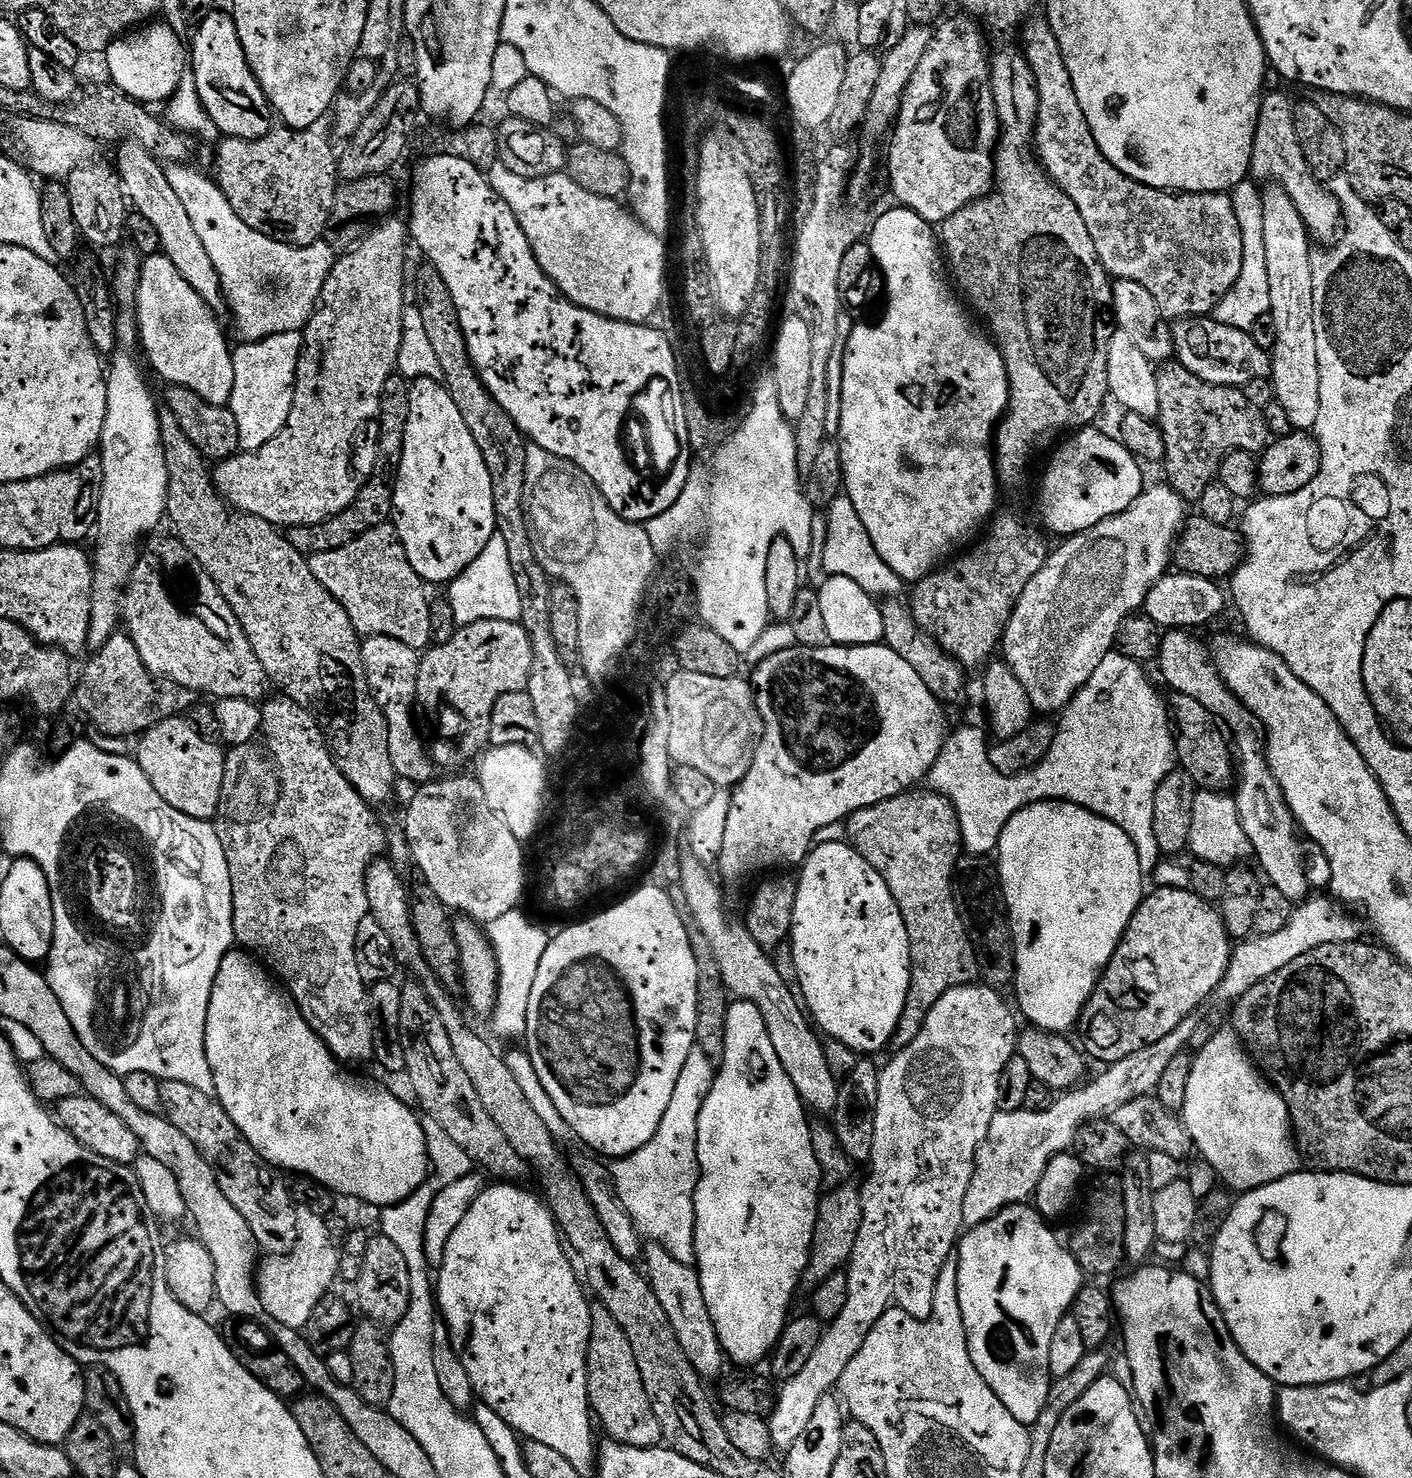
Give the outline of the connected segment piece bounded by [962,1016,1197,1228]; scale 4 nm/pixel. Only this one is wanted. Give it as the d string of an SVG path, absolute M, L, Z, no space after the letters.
M1188 1016L1178 1026L1174 1026L1174 1030L1166 1034L1166 1038L1154 1042L1154 1046L1146 1046L1130 1054L1130 1058L1122 1058L1107 1065L1097 1080L1089 1079L1083 1086L1065 1091L1061 1100L1060 1097L1053 1099L1050 1110L1021 1110L1012 1113L997 1111L976 1155L976 1169L966 1190L966 1198L962 1202L965 1225L968 1228L976 1228L984 1220L997 1216L1004 1208L1025 1203L1039 1186L1047 1164L1060 1153L1067 1153L1075 1145L1076 1131L1079 1128L1091 1124L1094 1120L1111 1117L1113 1112L1134 1098L1153 1095L1166 1066L1174 1062L1179 1052L1185 1051L1194 1034L1196 1021L1196 1016Z

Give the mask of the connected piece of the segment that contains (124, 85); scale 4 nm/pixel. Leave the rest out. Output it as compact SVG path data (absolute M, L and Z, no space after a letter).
M167 22L156 23L149 23L121 36L119 40L113 40L102 56L108 63L107 79L145 106L156 106L152 104L159 100L160 103L167 102L186 76L186 48L176 37L177 29Z

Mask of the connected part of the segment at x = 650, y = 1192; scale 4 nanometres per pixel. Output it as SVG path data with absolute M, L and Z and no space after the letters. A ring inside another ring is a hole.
M692 1048L654 1138L650 1138L642 1150L619 1157L610 1168L616 1196L630 1214L636 1231L645 1241L670 1250L683 1264L692 1264L696 1258L696 1215L692 1200L700 1180L698 1114L702 1114L706 1094L710 1094L714 1086L717 1071L717 1065L712 1064L700 1048Z

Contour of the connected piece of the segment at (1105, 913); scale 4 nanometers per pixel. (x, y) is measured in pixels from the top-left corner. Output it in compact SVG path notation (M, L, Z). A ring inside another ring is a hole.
M1041 800L1039 804L1026 806L1018 814L1006 822L1006 826L1000 835L998 845L998 871L1000 874L1000 887L1004 889L1004 905L1008 908L1008 922L1012 925L1012 946L1016 950L1016 978L1014 981L1014 993L1020 1003L1019 1015L1028 1019L1027 1023L1033 1028L1041 1028L1047 1032L1059 1032L1068 1034L1077 1027L1082 1010L1090 998L1090 994L1096 988L1100 975L1104 973L1105 966L1110 962L1114 950L1120 945L1124 937L1126 926L1130 918L1138 910L1140 901L1146 895L1146 873L1142 866L1138 866L1138 852L1134 850L1134 842L1130 842L1130 836L1122 826L1110 822L1104 816L1094 814L1077 804L1067 804L1064 800Z

